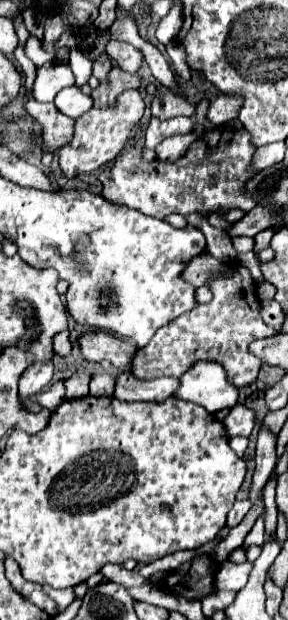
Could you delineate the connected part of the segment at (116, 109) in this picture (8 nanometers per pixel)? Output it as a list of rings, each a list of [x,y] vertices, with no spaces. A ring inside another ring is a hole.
[[[126,89],[116,98],[116,102],[106,109],[92,107],[80,118],[74,120],[74,136],[68,144],[58,148],[58,164],[66,178],[90,173],[114,160],[128,140],[134,136],[140,118],[144,116],[144,98],[138,89]]]

